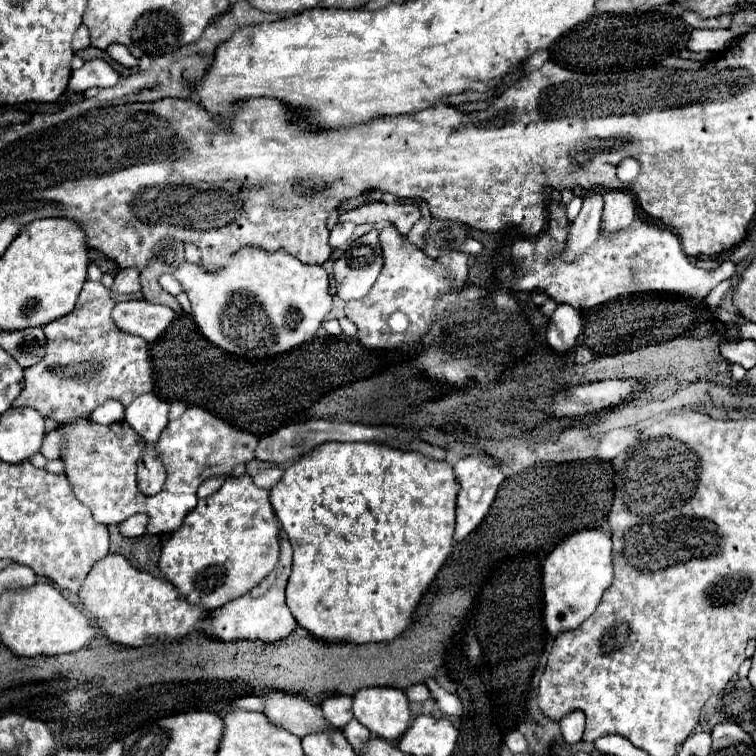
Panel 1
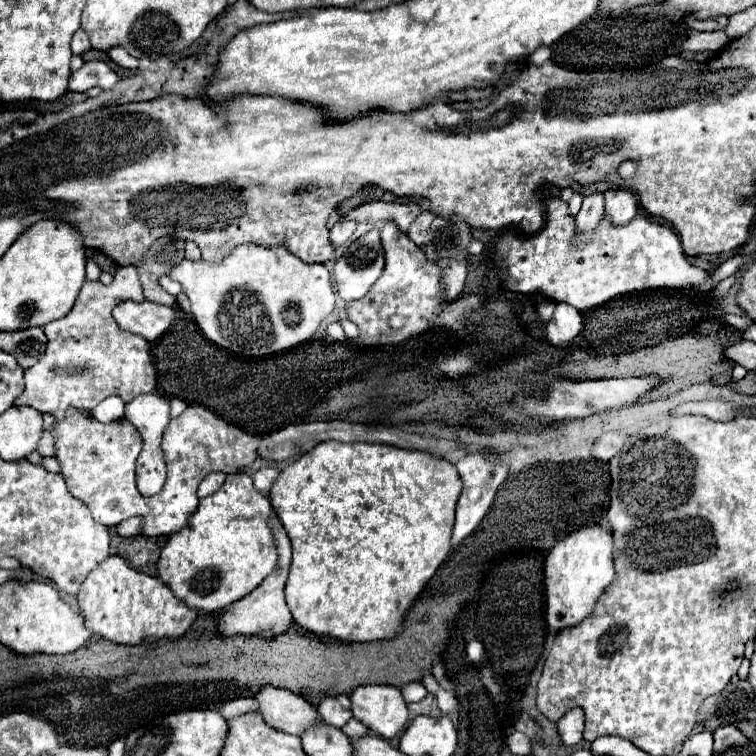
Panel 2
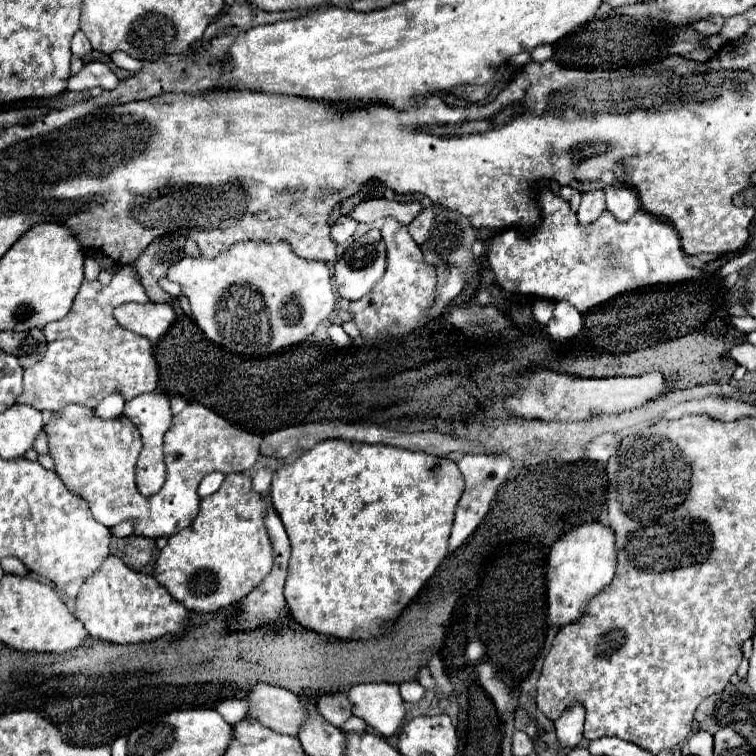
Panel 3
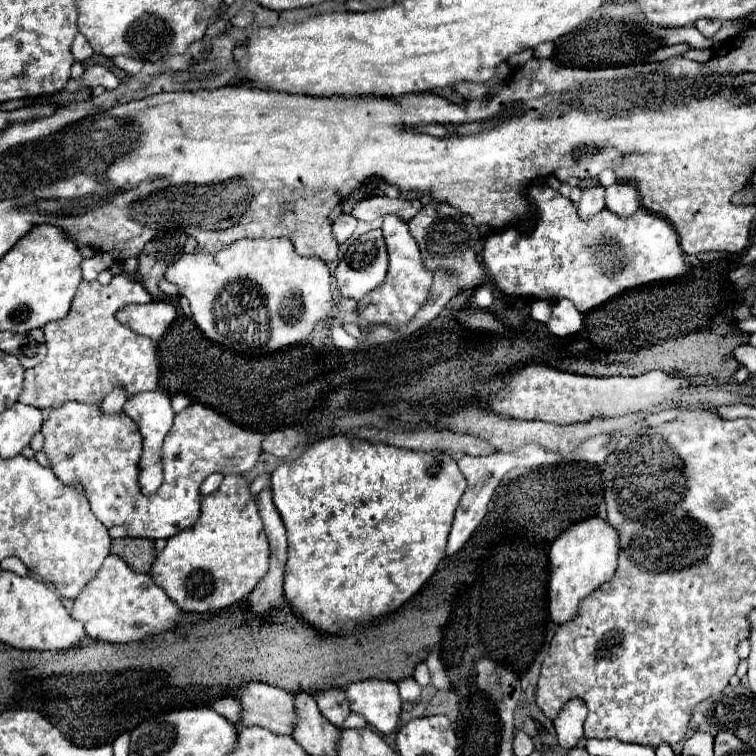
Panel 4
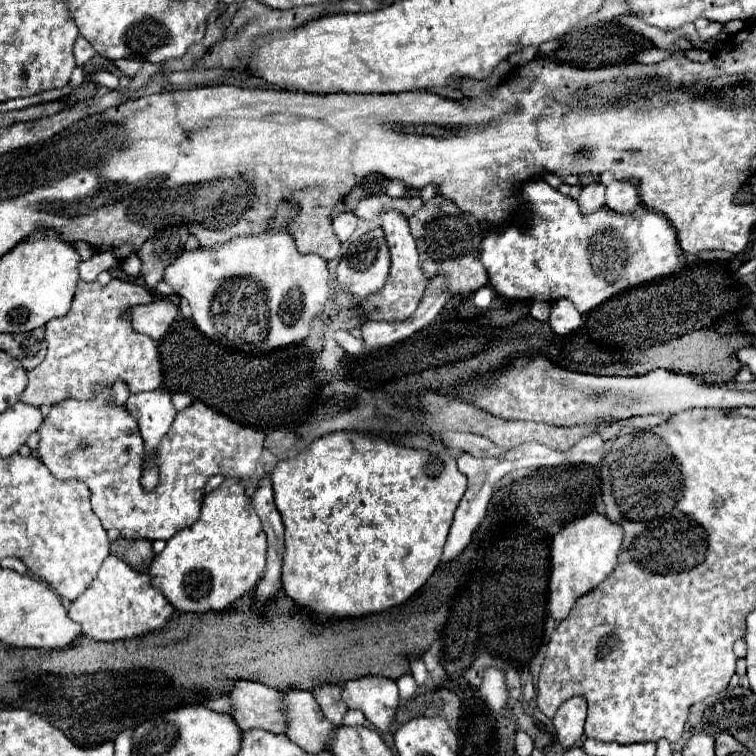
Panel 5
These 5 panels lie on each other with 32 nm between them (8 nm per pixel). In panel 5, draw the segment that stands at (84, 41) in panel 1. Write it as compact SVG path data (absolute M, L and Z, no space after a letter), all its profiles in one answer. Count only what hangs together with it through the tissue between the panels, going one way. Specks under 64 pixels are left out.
M82 36L76 38L74 42L74 58L76 58L76 64L78 66L84 66L92 56L94 56L94 48L88 44L88 40L84 40Z

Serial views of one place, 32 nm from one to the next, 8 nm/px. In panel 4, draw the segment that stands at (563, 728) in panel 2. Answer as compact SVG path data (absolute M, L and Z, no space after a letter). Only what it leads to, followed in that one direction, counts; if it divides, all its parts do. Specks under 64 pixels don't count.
M582 700L568 702L556 718L556 734L562 748L574 748L582 738L582 726L586 720L586 706Z

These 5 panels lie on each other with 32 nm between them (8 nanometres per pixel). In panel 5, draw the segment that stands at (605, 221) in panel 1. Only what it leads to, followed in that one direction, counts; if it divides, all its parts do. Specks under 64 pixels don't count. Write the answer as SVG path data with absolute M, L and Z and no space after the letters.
M614 180L608 188L606 188L606 206L614 212L620 214L630 214L636 210L636 206L640 204L638 198L638 190L636 186L632 186L630 182L622 182L622 180Z

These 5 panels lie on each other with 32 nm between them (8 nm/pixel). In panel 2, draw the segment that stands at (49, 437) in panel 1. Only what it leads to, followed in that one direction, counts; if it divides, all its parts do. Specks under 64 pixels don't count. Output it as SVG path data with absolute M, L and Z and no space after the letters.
M44 430L42 433L37 448L37 452L41 456L50 456L50 458L54 458L56 448L54 448L54 438L52 438L52 436L54 436L54 434L52 434L52 432L48 432L48 430Z

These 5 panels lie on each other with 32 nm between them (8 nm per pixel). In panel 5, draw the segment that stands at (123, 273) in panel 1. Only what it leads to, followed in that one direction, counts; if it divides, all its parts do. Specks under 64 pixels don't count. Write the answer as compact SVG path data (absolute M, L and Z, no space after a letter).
M112 278L110 284L78 282L72 308L64 318L50 320L44 328L48 354L40 366L28 370L28 386L20 400L24 404L54 406L62 400L90 400L100 388L112 388L116 380L122 380L132 394L156 390L162 382L160 358L156 344L150 336L132 330L130 320L122 314L130 306L150 304L154 294L132 278Z

